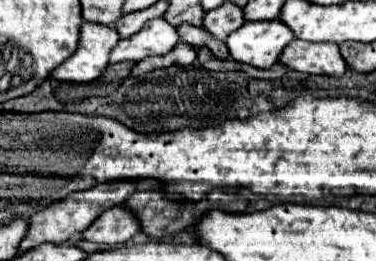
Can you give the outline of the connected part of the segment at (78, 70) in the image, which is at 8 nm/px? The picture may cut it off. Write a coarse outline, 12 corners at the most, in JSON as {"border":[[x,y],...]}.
{"border":[[84,21],[72,57],[50,77],[90,83],[108,67],[114,27]]}

